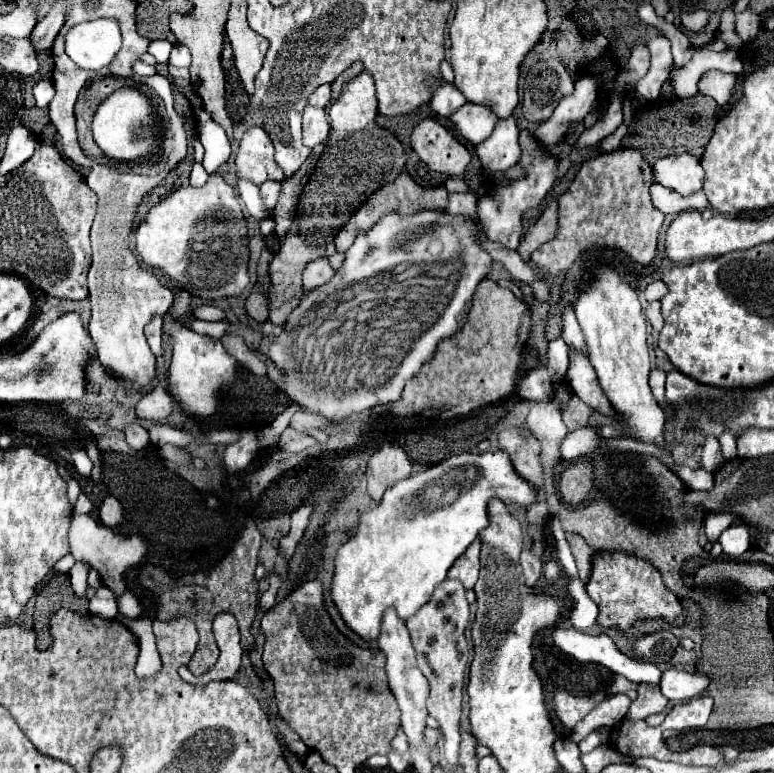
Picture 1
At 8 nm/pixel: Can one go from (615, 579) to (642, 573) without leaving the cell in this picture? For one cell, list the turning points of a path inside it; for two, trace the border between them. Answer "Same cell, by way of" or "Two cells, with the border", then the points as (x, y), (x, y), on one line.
Same cell, by way of (641, 582)

